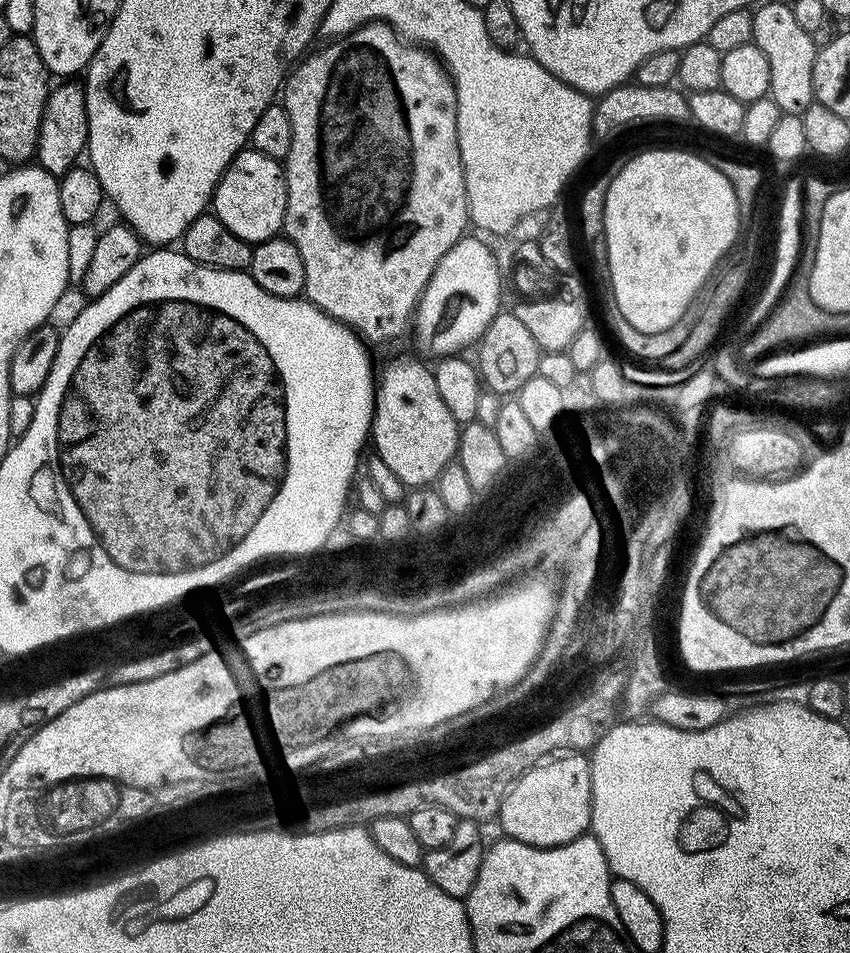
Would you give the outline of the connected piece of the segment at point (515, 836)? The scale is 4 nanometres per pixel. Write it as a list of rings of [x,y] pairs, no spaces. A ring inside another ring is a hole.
[[[560,754],[545,759],[531,768],[519,782],[508,791],[500,807],[498,823],[507,839],[528,844],[531,848],[557,848],[577,840],[589,831],[592,822],[592,765],[584,754]]]

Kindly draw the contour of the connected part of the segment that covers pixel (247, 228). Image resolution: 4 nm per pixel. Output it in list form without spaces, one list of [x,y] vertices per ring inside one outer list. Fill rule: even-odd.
[[[249,146],[238,153],[221,174],[210,208],[230,234],[238,234],[238,238],[255,246],[281,235],[287,197],[288,187],[281,161],[266,158],[266,154]]]

